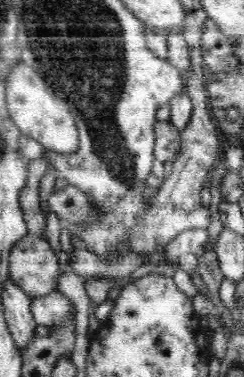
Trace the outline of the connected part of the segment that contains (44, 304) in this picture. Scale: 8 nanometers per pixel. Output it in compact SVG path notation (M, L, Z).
M59 291L49 295L34 297L30 303L31 313L36 325L49 327L53 322L61 321L69 313L69 300Z

